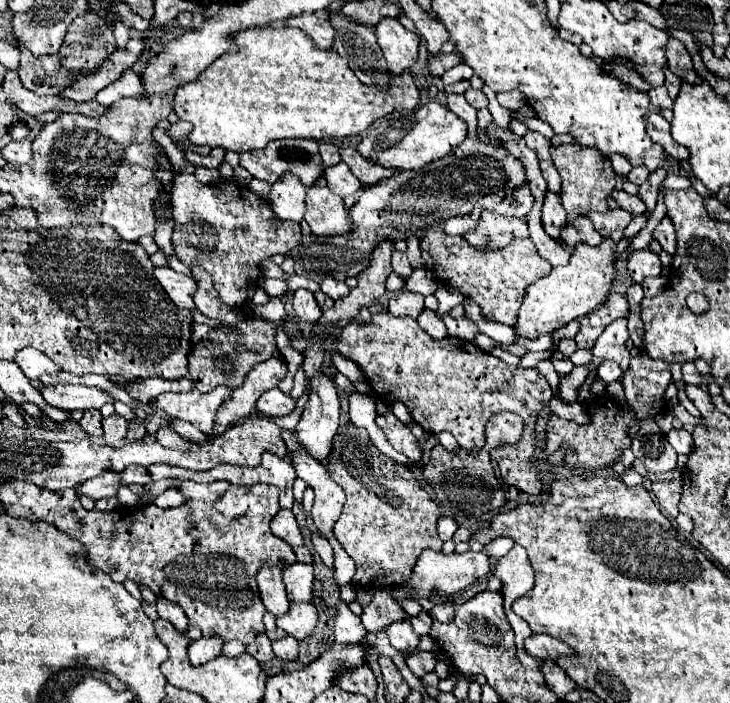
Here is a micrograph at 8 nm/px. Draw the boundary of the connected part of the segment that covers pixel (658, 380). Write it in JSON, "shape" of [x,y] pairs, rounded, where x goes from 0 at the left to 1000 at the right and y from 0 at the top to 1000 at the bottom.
{"shape":[[[881,504],[864,509],[851,546],[856,552],[856,569],[875,597],[897,595],[908,586],[916,543],[919,526],[911,512],[895,512]]]}

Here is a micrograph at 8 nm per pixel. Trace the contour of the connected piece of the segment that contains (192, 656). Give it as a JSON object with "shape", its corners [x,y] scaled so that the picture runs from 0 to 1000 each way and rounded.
{"shape":[[[297,905],[273,908],[259,916],[259,939],[264,947],[281,945],[281,942],[297,936],[303,930],[303,922],[305,922],[305,910]]]}

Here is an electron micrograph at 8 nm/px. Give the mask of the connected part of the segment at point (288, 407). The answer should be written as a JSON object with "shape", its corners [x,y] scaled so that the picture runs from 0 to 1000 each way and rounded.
{"shape":[[[371,552],[368,558],[358,560],[358,569],[349,575],[352,586],[358,589],[371,589],[371,592],[390,592],[401,586],[404,569],[396,560],[388,560],[382,552]]]}

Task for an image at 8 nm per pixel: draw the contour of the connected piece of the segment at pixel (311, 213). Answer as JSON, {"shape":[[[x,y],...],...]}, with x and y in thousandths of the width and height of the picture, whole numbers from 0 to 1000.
{"shape":[[[421,267],[418,313],[434,336],[459,336],[481,327],[470,282],[451,273],[451,267]]]}

